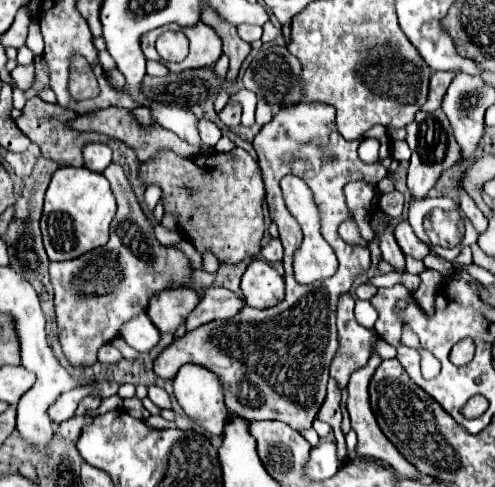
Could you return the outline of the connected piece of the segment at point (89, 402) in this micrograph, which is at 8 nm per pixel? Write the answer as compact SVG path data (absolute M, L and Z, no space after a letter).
M86 397L86 399L80 401L80 405L78 405L78 409L76 409L74 415L86 415L88 411L98 409L98 405L100 405L100 399L98 397Z

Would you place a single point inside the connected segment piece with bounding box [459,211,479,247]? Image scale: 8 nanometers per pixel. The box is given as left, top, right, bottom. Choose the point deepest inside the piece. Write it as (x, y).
(471, 236)

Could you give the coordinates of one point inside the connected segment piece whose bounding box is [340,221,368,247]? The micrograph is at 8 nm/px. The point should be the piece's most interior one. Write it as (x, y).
(351, 233)

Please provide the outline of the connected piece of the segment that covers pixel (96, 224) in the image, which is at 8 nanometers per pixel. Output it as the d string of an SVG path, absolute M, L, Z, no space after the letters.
M60 167L48 185L42 213L42 237L50 261L74 259L104 245L114 213L116 201L110 183L102 173L92 173L86 167Z

